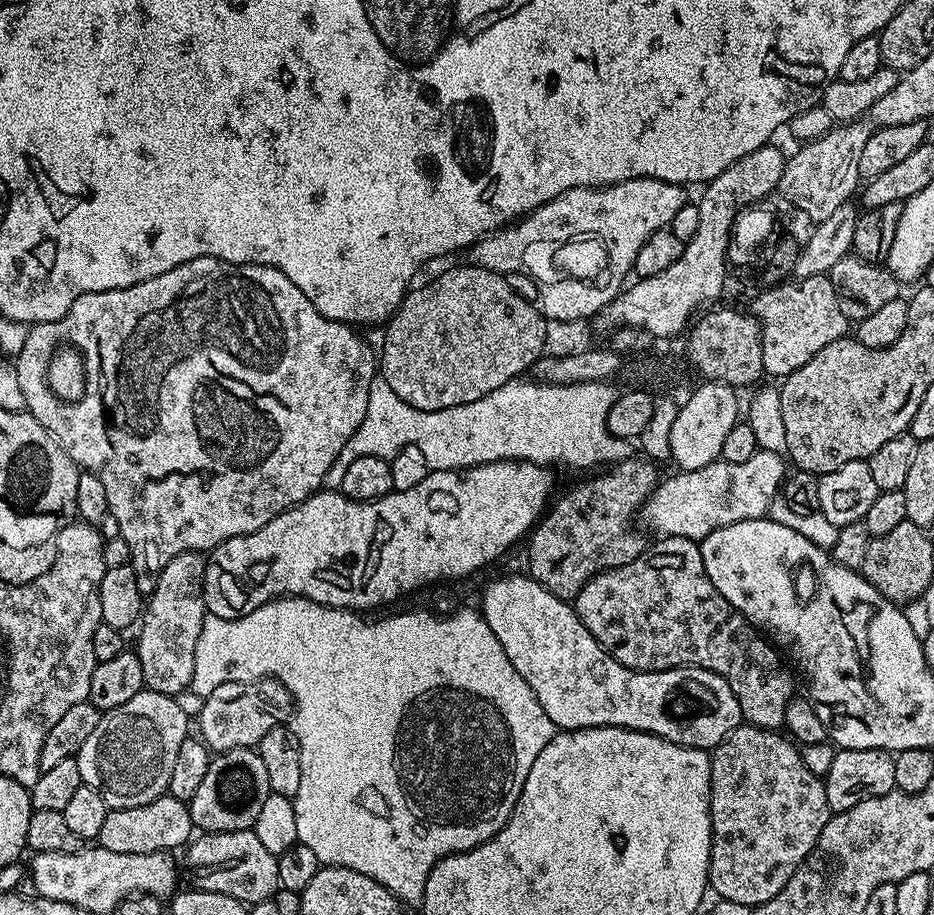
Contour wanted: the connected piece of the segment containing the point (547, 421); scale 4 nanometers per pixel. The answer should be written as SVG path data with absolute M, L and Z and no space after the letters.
M377 378L370 382L370 402L366 402L366 418L362 418L362 426L354 430L350 442L342 446L342 454L334 458L334 466L326 470L323 487L339 490L342 486L342 474L346 474L346 466L350 466L350 462L367 456L391 458L407 444L422 450L422 458L426 458L429 469L433 472L467 470L476 464L489 464L498 460L525 460L545 466L565 464L568 468L592 468L595 464L615 466L633 455L633 445L610 434L608 429L610 406L614 406L618 395L617 389L612 389L612 386L608 382L546 384L535 378L517 378L506 382L506 386L498 386L498 390L490 390L490 394L486 394L486 398L478 398L478 402L466 402L462 406L427 412L402 402L402 398L398 398L398 394L390 390L385 380Z

